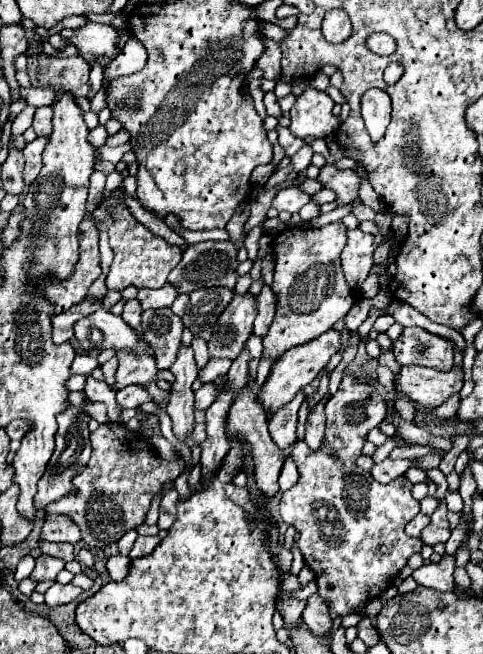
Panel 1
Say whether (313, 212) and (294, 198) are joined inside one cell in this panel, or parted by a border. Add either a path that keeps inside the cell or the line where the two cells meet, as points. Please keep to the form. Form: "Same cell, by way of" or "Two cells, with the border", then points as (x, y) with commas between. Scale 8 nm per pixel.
Two cells, with the border (299, 213), (302, 207), (308, 204), (311, 201), (311, 199)

